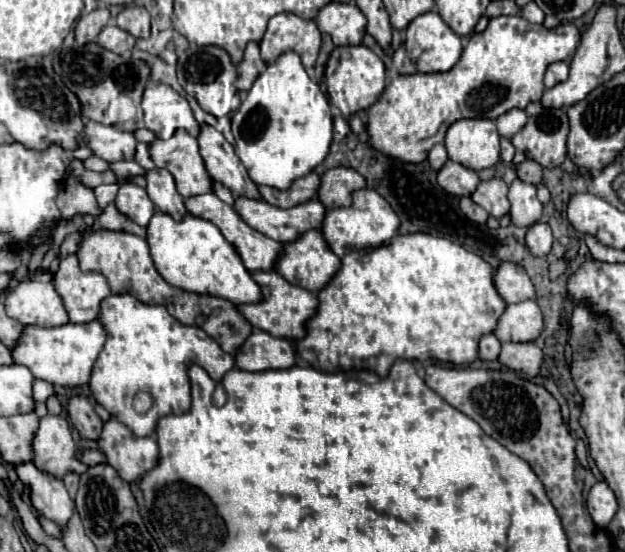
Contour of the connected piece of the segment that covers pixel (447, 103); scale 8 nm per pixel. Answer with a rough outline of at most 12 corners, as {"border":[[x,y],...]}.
{"border":[[497,16],[447,72],[395,76],[369,142],[423,162],[461,118],[539,102],[575,24]]}

